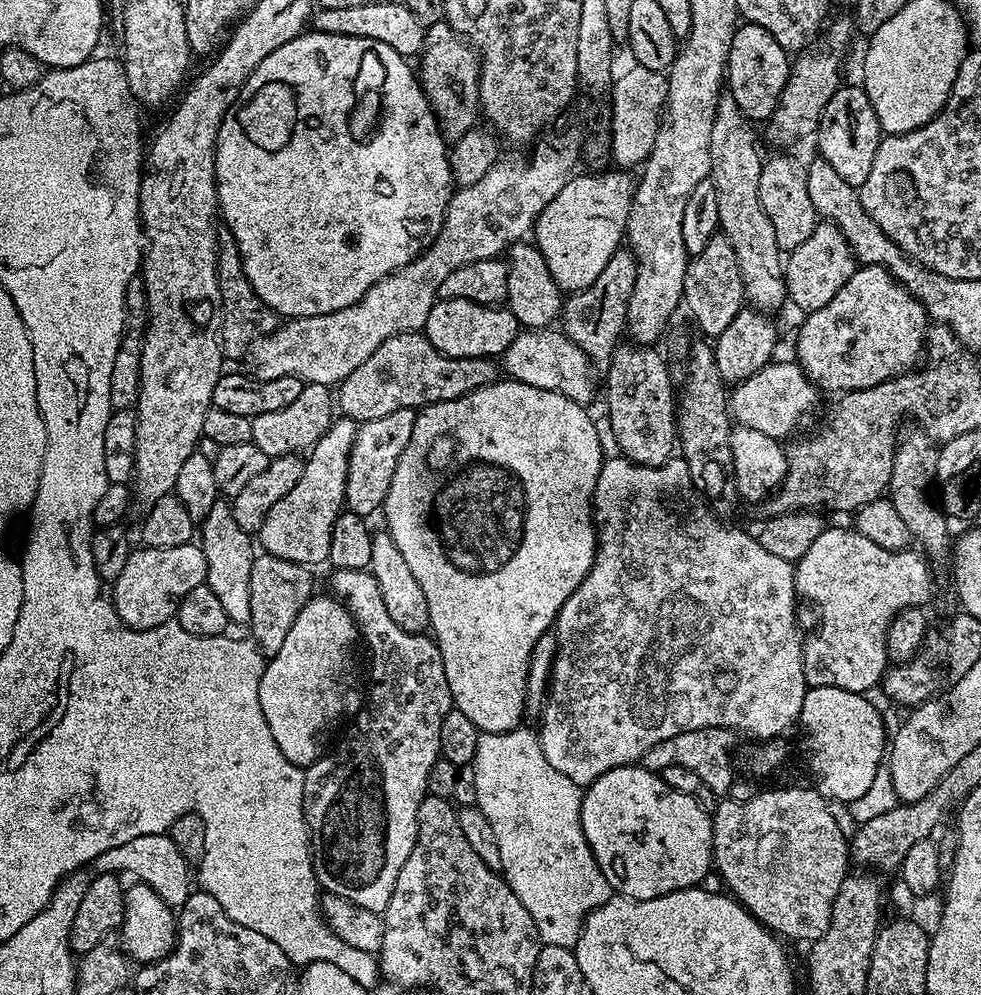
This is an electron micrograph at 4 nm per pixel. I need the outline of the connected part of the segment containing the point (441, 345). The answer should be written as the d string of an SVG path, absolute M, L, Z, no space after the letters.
M462 298L437 299L422 329L424 337L434 346L434 350L454 358L503 357L504 351L521 330L507 306L479 304Z

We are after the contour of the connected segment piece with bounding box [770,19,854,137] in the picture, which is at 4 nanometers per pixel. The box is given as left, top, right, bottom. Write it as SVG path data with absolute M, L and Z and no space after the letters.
M851 19L836 20L830 24L826 28L829 49L817 47L815 50L805 50L791 61L788 81L780 95L780 104L770 117L771 123L776 123L777 130L784 136L811 137L820 126L826 102L830 102L837 88L841 87L840 56L836 52L842 51L844 44L851 42L852 36L854 37L854 24Z

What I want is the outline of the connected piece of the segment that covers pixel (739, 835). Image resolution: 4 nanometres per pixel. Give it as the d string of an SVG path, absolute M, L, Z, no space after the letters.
M807 787L772 788L745 800L724 798L711 813L712 859L723 887L759 924L785 941L811 942L826 934L834 914L834 898L838 898L842 882L850 875L849 837L838 830L838 822L830 815L829 801L815 787Z

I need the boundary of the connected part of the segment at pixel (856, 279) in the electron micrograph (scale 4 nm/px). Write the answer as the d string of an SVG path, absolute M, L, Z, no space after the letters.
M865 264L857 267L846 286L818 310L803 317L804 325L796 336L796 355L801 370L815 384L817 389L825 392L857 392L878 386L891 380L893 376L903 376L917 367L916 364L926 352L926 337L930 331L930 321L924 307L911 296L878 264Z

